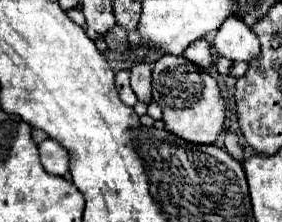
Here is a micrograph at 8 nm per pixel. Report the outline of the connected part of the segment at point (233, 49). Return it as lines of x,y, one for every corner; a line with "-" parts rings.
237,16
225,20
213,38
213,48
219,56
231,62
249,62
259,54
259,40
249,26

